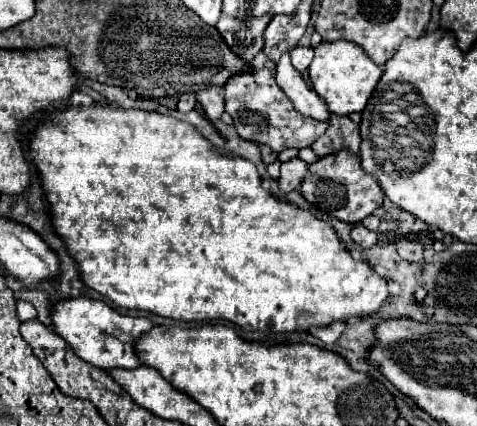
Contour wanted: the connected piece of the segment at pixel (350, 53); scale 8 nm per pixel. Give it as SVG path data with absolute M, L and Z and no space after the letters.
M334 41L320 43L314 49L314 59L310 63L308 73L314 91L326 103L326 107L338 115L350 115L360 113L366 107L384 69L374 65L374 61L370 61L370 57L366 57L366 53L358 45L352 45L348 41Z

